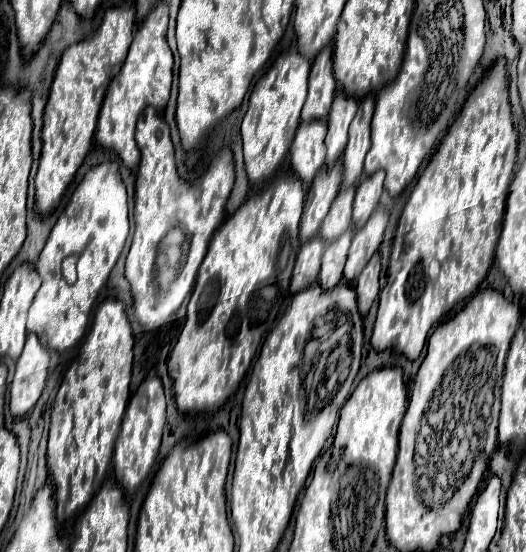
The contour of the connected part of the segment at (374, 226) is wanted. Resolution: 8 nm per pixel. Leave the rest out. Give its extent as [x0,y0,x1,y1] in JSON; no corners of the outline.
[343,206,389,282]

